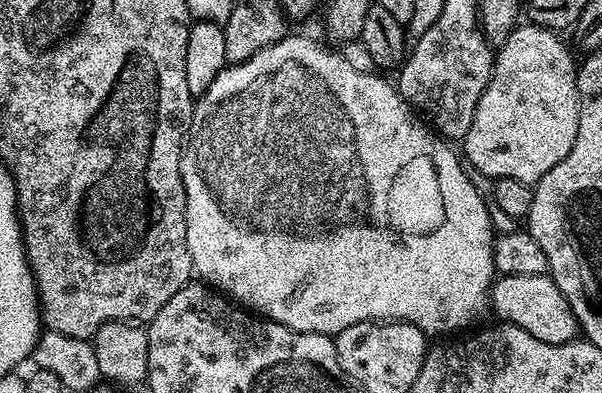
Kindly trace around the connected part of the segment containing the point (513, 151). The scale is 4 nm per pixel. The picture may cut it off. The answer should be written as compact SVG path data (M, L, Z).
M519 25L497 48L494 73L476 105L472 126L460 143L466 150L465 162L473 170L489 175L491 180L516 177L516 181L533 185L542 180L548 169L560 165L560 161L568 157L576 141L576 129L580 129L579 64L576 59L574 63L574 55L562 44L562 38L561 34L546 27Z

